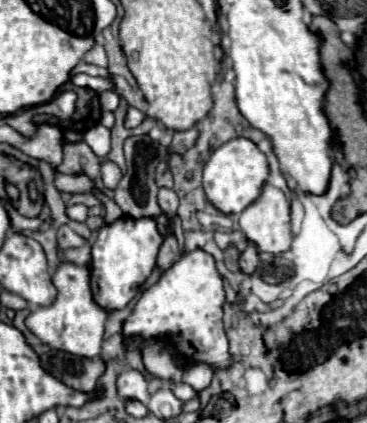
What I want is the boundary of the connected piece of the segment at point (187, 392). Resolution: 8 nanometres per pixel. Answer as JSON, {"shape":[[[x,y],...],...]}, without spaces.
{"shape":[[[181,382],[181,384],[169,384],[169,388],[171,388],[173,394],[175,394],[179,400],[183,400],[183,402],[199,396],[191,386],[187,386],[187,384],[183,384],[183,382]]]}

